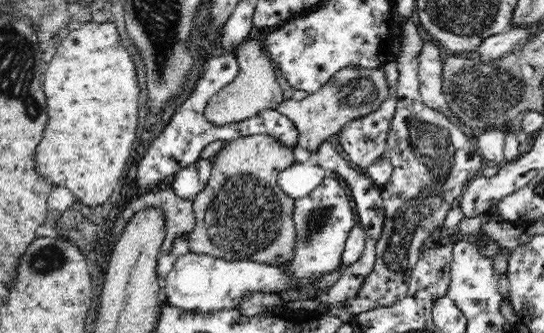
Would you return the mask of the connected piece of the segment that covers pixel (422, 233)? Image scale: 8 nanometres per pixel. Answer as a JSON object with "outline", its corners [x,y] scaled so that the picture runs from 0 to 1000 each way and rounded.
{"outline":[[[757,51],[739,69],[735,153],[733,162],[722,165],[722,183],[730,189],[730,210],[733,210],[733,237],[730,237],[726,267],[730,318],[706,459],[706,468],[715,474],[715,486],[722,492],[722,514],[715,544],[700,559],[708,670],[700,712],[691,724],[691,787],[686,814],[675,826],[675,838],[664,856],[654,892],[636,919],[636,934],[647,940],[649,949],[680,928],[722,916],[726,907],[737,904],[737,895],[748,892],[754,820],[778,754],[778,721],[814,676],[822,637],[851,589],[857,556],[893,492],[893,483],[877,456],[871,417],[862,417],[838,372],[825,363],[813,339],[781,318],[774,294],[768,216],[770,165],[778,147],[779,111],[781,102],[774,78],[768,78]]]}

